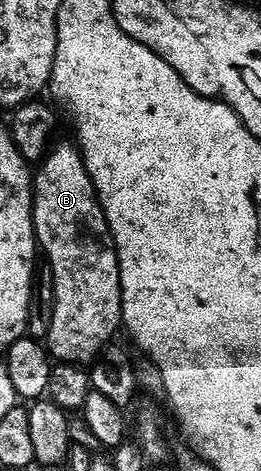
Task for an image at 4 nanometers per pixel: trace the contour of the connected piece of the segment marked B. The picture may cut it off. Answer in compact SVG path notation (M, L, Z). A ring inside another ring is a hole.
M72 141L59 142L32 175L33 233L53 273L55 292L47 349L58 362L89 364L114 341L113 333L122 325L119 264L81 151Z

